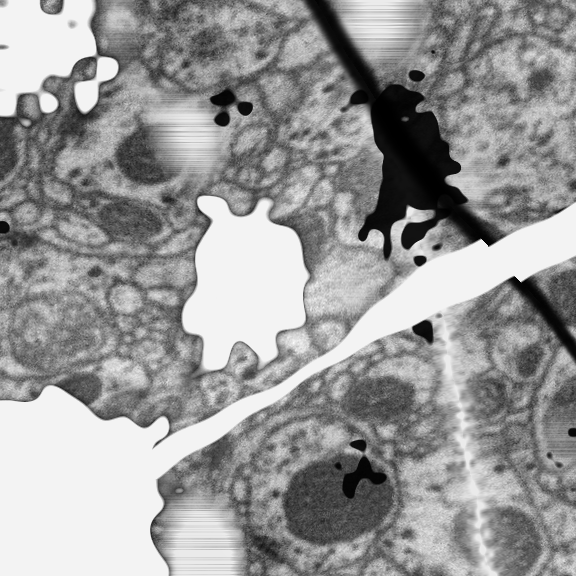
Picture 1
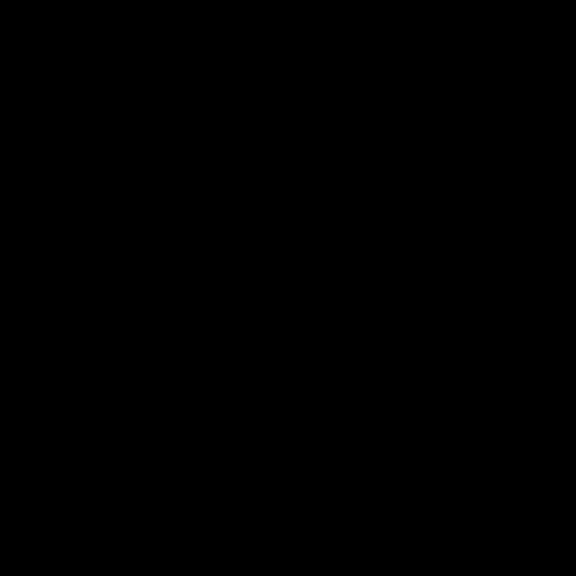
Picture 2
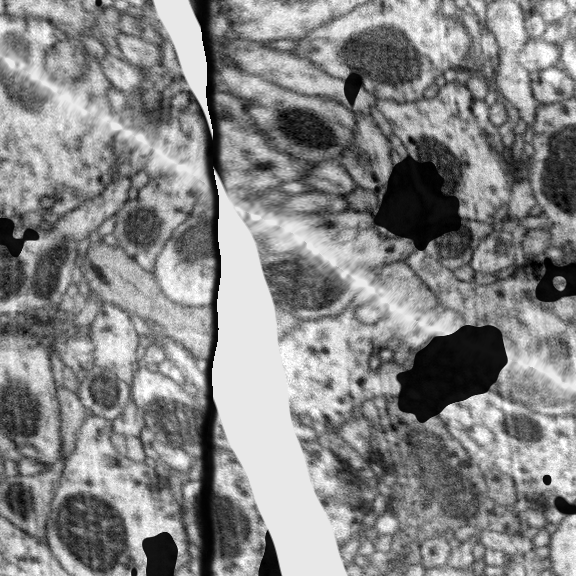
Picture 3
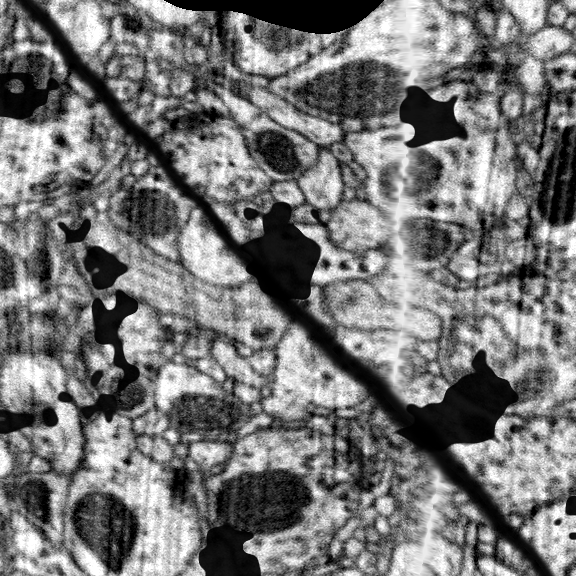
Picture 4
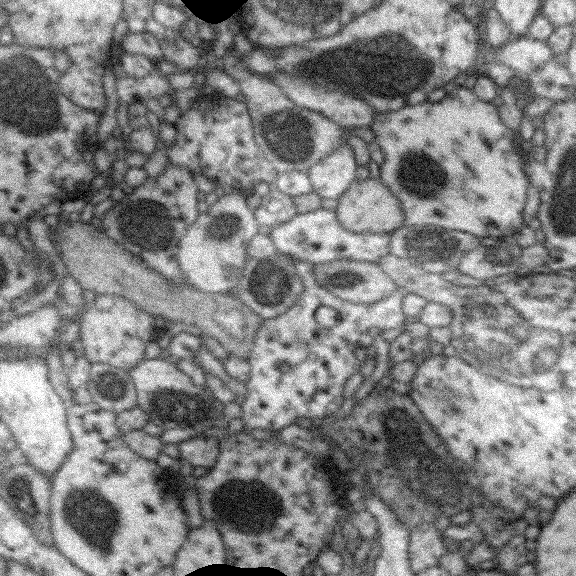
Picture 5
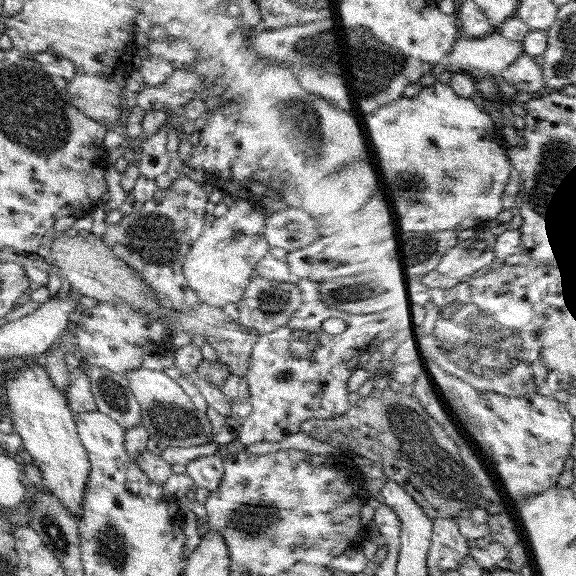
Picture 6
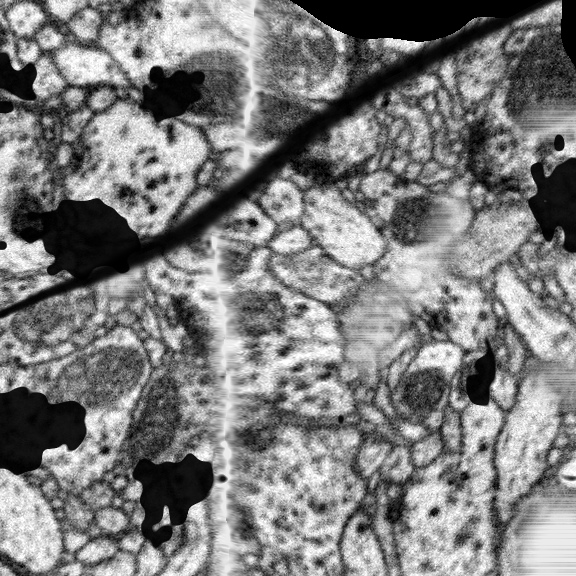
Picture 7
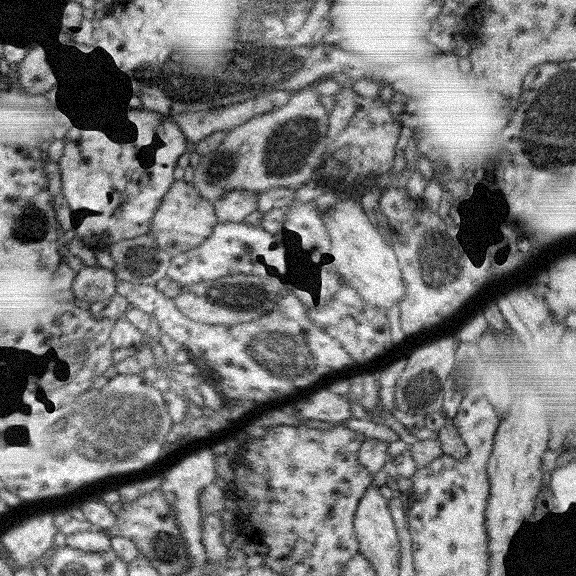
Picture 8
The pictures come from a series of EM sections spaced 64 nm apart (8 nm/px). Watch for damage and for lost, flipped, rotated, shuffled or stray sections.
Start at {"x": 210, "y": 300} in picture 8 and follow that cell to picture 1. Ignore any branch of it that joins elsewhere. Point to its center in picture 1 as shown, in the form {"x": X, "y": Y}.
{"x": 177, "y": 273}

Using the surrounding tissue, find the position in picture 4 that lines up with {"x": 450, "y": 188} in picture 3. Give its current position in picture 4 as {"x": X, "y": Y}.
{"x": 421, "y": 188}

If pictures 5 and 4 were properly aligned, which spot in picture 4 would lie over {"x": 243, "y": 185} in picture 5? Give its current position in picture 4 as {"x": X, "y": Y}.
{"x": 235, "y": 191}

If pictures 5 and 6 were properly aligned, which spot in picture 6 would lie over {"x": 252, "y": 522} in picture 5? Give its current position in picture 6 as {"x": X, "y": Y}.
{"x": 258, "y": 534}

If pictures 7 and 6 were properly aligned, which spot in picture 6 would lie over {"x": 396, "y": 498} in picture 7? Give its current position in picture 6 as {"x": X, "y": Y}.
{"x": 177, "y": 513}

